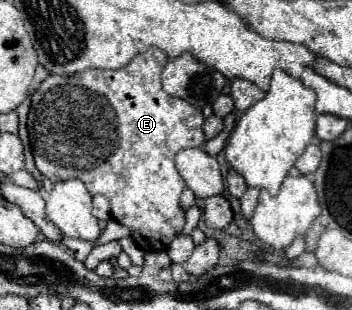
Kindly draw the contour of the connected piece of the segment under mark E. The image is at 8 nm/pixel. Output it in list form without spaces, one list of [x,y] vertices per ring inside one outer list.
[[[152,47],[136,55],[118,71],[86,69],[74,75],[48,75],[32,95],[28,113],[28,135],[36,169],[52,183],[80,179],[92,195],[108,197],[112,217],[130,229],[136,245],[144,251],[168,249],[170,241],[182,231],[184,211],[180,209],[178,199],[186,183],[174,167],[174,157],[180,149],[200,147],[204,143],[202,111],[162,89],[160,73],[166,61],[168,57]]]

